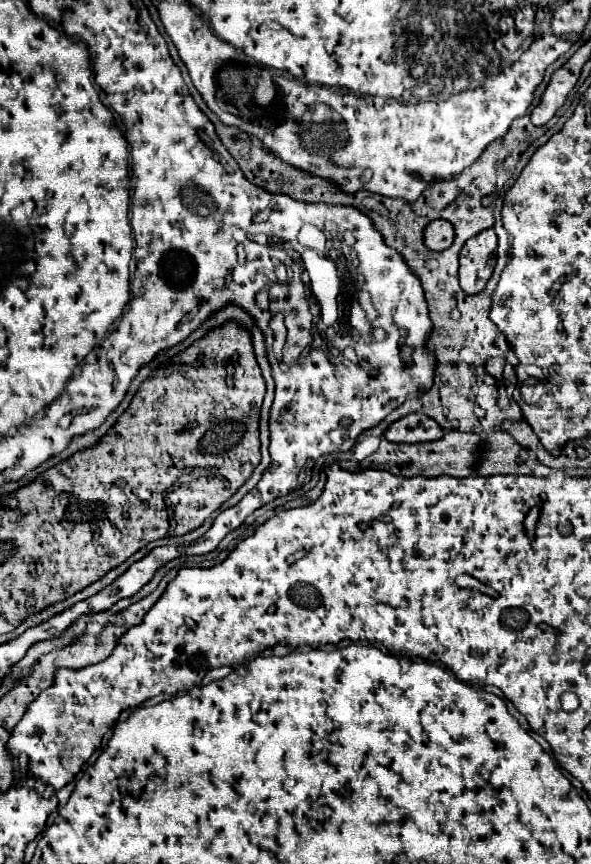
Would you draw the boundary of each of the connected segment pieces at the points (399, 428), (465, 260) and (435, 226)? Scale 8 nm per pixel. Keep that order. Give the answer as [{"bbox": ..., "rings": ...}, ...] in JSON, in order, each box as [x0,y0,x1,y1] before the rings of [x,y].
[{"bbox":[385,413,443,443],"rings":[[[411,413],[395,421],[387,431],[385,439],[391,443],[425,443],[441,439],[443,431],[431,417],[423,413]]]},{"bbox":[459,229,497,295],"rings":[[[485,229],[477,237],[471,237],[459,255],[459,281],[467,295],[475,295],[485,289],[495,269],[497,233]]]},{"bbox":[423,219,453,251],"rings":[[[437,219],[437,221],[431,221],[425,231],[423,231],[423,241],[425,241],[425,247],[431,249],[431,251],[445,251],[451,247],[453,243],[453,225],[445,219]]]}]

